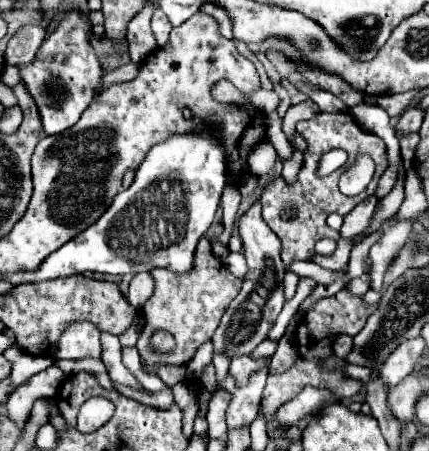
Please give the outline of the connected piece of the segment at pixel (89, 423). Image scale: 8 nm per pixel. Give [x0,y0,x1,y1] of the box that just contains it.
[78,397,114,433]

